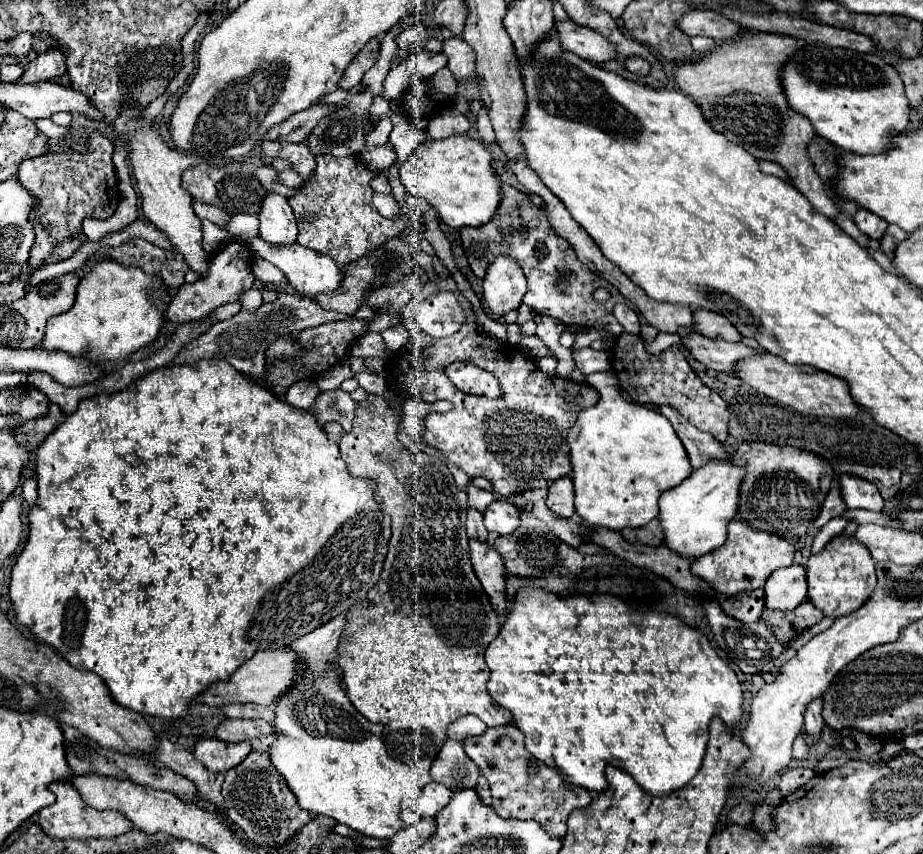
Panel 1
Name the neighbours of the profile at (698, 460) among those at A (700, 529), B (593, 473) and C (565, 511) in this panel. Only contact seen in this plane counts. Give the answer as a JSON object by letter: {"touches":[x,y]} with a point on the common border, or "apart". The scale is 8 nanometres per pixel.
{"A":{"touches":[710,460]},"B":{"touches":[677,435]},"C":"apart"}

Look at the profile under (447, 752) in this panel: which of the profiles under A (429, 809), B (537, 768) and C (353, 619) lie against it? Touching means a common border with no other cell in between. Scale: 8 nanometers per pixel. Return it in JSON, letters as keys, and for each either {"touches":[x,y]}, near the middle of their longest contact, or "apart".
{"A":{"touches":[443,784]},"B":{"touches":[471,759]},"C":{"touches":[437,753]}}

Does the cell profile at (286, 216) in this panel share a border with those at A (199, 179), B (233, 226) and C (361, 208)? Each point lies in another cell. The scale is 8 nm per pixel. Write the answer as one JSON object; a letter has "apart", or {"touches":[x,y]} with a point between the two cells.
{"A":{"touches":[261,202]},"B":{"touches":[258,224]},"C":{"touches":[294,217]}}

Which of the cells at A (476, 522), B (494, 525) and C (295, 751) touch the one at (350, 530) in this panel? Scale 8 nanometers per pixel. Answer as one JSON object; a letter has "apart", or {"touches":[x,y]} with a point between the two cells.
{"A":"apart","B":"apart","C":{"touches":[318,626]}}

